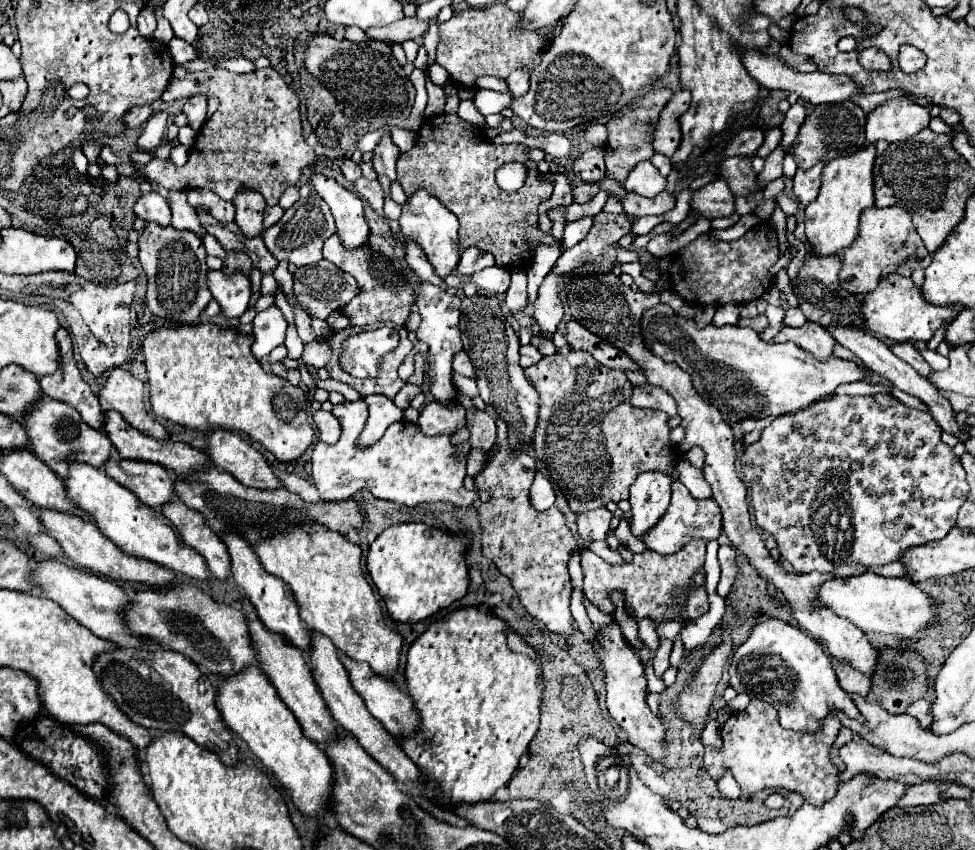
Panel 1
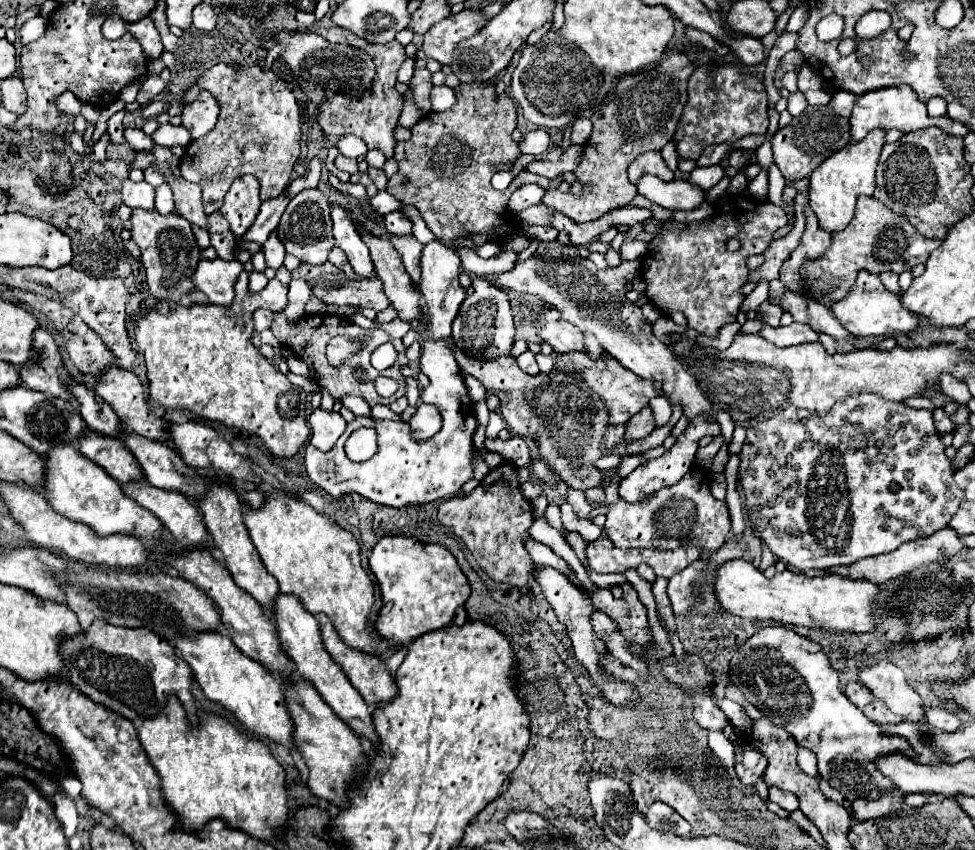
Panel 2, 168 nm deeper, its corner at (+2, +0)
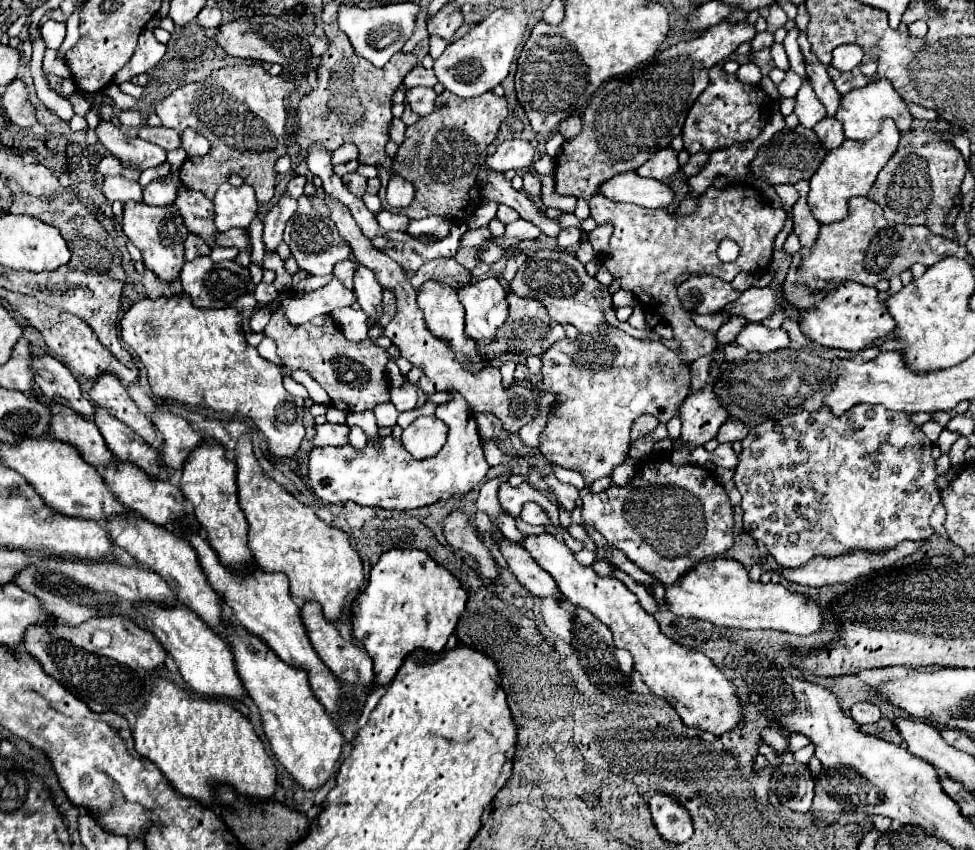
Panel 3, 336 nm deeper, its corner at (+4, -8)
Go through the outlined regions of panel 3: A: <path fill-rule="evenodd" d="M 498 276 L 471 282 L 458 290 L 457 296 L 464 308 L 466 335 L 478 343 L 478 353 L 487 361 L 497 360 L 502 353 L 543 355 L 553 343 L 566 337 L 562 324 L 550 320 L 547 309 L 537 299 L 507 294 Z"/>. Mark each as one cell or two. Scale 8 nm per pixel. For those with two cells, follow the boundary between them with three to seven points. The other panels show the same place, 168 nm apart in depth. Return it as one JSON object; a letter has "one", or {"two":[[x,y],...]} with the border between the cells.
{"A":{"two":[[508,294],[505,297],[508,304],[506,319],[495,331],[489,344],[478,346]]}}

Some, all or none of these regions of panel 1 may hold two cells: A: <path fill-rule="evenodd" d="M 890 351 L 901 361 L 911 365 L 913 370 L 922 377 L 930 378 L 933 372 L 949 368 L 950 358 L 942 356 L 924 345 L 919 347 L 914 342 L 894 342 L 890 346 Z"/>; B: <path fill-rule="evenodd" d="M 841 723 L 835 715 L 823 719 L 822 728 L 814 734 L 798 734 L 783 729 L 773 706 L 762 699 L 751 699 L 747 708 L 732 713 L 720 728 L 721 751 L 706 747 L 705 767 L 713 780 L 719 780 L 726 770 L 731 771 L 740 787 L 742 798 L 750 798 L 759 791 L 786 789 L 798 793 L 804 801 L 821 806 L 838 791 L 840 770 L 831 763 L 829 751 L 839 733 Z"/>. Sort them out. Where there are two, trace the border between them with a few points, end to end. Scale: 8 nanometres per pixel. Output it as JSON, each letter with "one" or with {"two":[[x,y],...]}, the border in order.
{"A":{"two":[[919,347],[918,351],[921,356],[934,371]]},"B":"one"}

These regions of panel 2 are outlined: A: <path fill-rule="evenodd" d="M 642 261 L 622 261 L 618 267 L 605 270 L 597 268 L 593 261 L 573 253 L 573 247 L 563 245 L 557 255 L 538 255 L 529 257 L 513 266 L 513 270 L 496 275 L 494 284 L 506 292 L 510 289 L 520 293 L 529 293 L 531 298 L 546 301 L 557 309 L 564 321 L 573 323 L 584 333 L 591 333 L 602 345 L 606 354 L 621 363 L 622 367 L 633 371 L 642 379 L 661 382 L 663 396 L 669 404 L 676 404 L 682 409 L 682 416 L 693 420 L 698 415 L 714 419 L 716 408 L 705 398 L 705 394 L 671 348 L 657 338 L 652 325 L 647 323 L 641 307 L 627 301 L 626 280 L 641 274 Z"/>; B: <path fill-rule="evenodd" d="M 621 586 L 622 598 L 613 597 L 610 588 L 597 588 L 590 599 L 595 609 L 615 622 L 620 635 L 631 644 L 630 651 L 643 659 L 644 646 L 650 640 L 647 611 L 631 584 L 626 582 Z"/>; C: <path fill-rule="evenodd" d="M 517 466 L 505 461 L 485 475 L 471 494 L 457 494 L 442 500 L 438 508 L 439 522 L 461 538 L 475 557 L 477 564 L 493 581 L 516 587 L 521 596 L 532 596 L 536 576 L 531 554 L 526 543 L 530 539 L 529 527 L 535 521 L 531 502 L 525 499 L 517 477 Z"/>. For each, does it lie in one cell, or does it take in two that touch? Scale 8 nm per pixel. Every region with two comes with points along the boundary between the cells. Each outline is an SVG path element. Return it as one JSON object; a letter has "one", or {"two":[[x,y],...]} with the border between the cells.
{"A":"one","B":"one","C":"one"}

